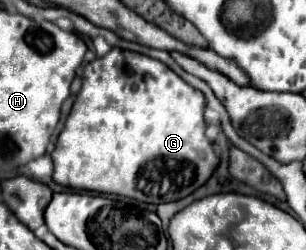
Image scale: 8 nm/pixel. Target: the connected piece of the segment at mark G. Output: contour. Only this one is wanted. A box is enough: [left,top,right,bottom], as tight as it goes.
[52,47,220,205]

